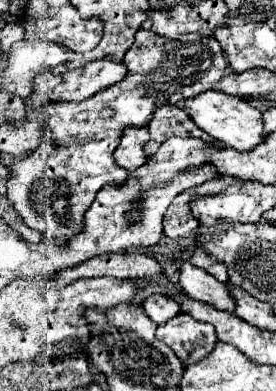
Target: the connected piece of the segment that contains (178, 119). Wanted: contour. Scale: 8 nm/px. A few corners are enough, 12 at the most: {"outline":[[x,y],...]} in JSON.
{"outline":[[176,105],[158,107],[148,123],[150,141],[144,155],[150,157],[166,139],[198,137],[218,143],[200,131]]}

